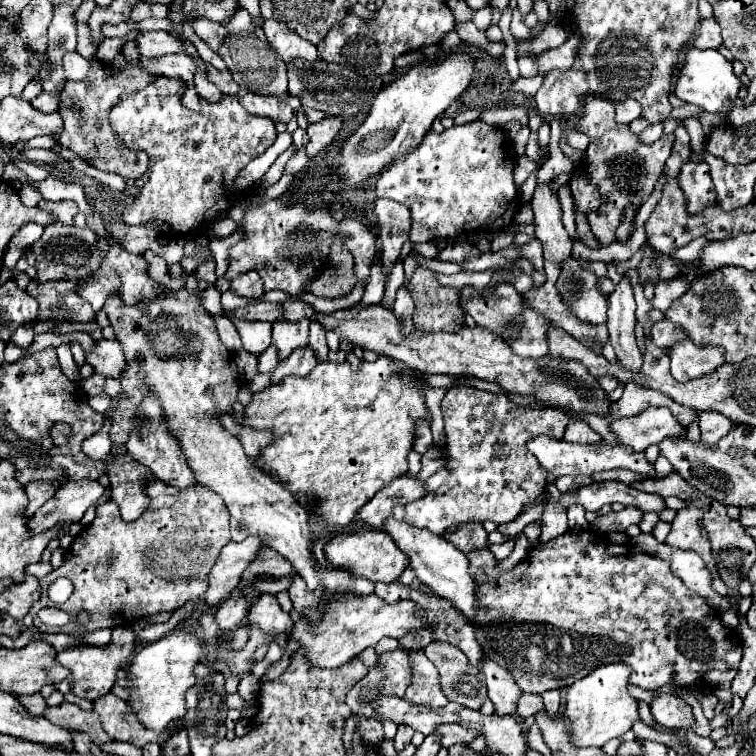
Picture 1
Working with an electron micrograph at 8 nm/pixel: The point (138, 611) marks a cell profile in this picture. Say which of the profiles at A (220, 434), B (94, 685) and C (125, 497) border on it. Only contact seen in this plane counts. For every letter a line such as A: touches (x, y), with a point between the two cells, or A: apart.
A: touches (223, 503)
B: touches (122, 626)
C: touches (144, 509)

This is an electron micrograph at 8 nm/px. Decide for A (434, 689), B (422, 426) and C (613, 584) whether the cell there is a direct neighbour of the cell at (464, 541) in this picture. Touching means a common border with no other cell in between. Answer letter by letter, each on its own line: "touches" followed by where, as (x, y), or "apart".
A: apart
B: apart
C: touches (476, 548)

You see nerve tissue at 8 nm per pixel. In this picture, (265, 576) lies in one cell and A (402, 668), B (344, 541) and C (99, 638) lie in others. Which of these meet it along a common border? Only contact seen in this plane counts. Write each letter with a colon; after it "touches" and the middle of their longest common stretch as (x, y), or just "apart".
A: apart
B: apart
C: apart

